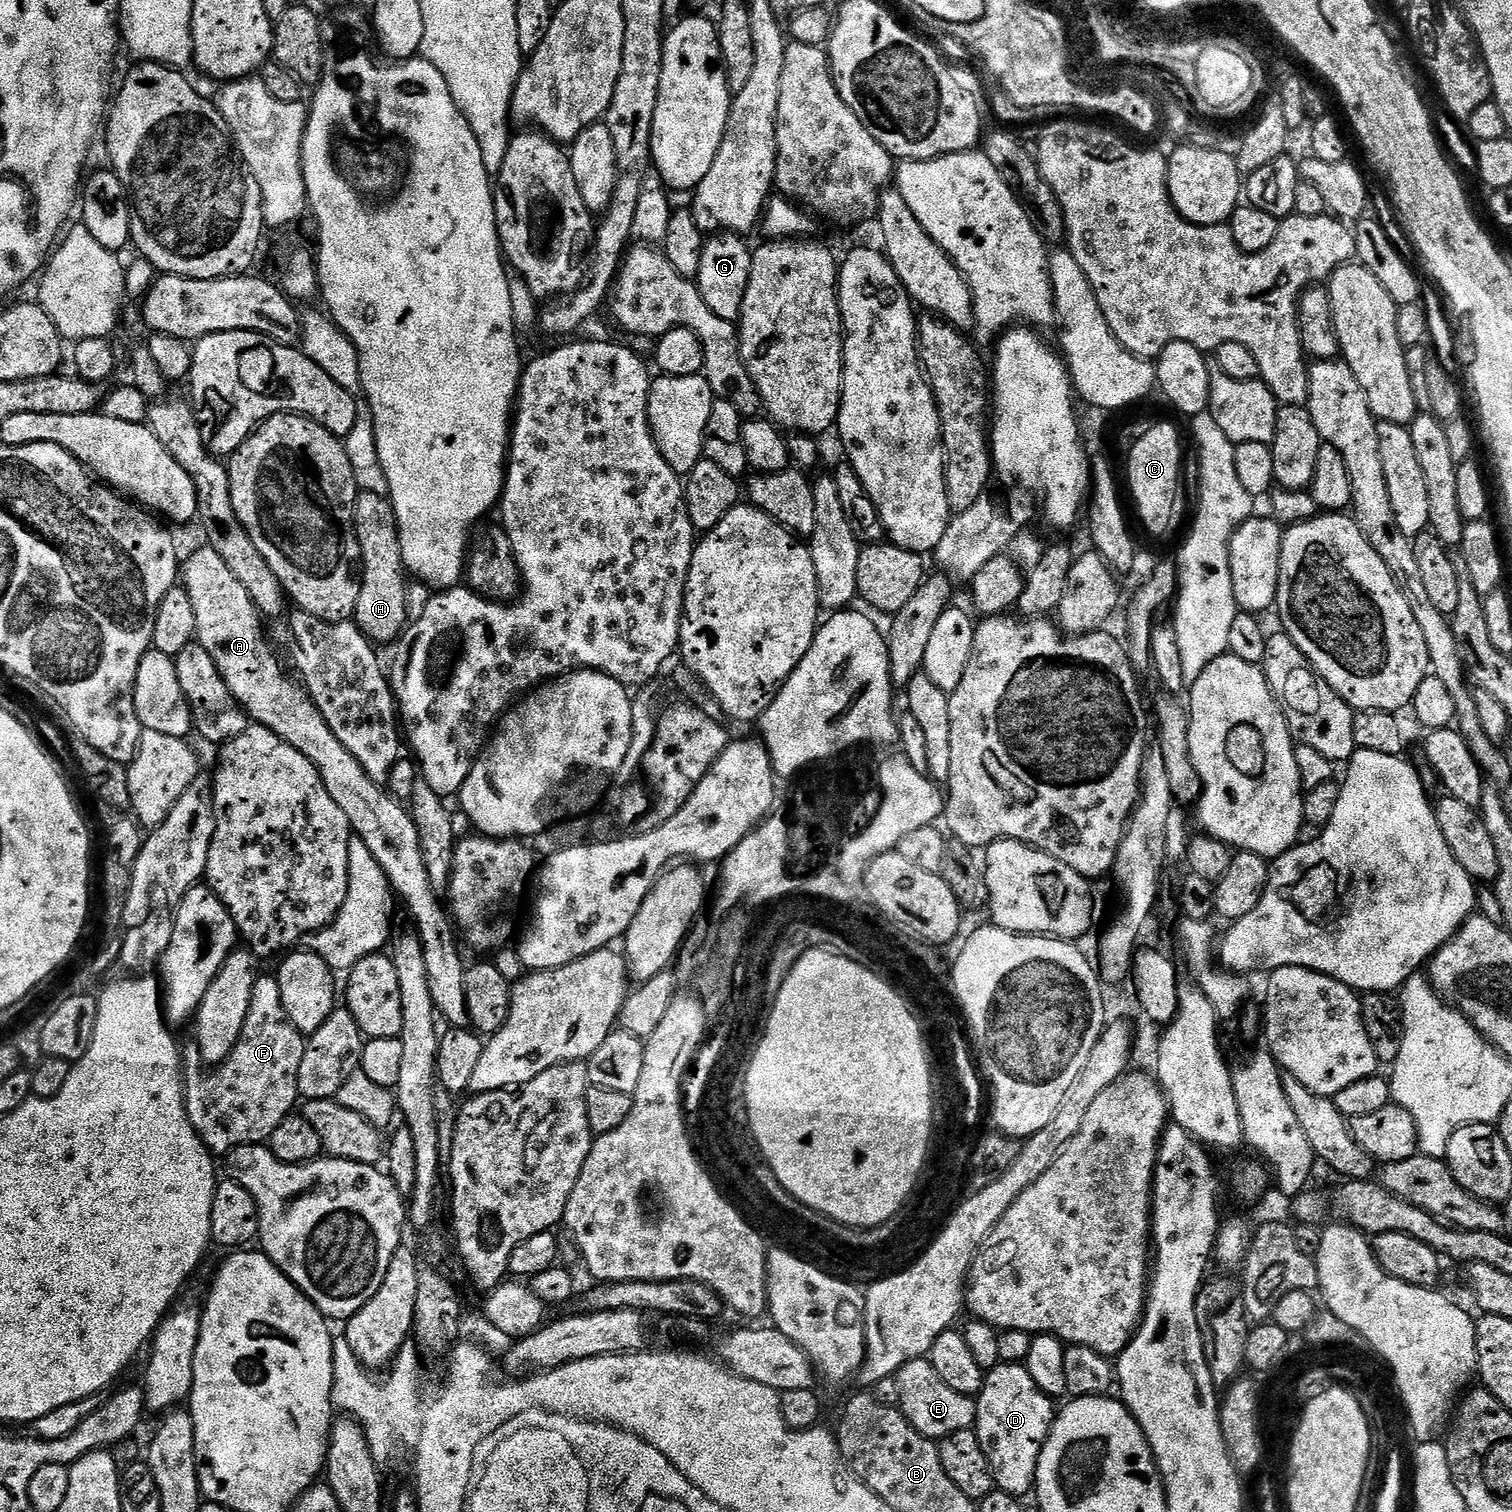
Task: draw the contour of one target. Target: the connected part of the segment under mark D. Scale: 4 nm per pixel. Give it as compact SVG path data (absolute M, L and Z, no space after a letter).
M1001 1362L997 1368L987 1369L984 1385L980 1395L975 1397L975 1402L974 1431L992 1467L996 1488L1011 1496L1024 1498L1036 1486L1038 1458L1054 1419L1053 1397L1034 1386L1034 1378L1030 1378L1023 1364Z

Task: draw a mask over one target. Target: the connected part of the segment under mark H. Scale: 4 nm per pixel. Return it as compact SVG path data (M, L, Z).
M360 492L356 497L356 537L360 543L362 553L362 579L360 582L360 593L358 594L358 606L354 623L358 625L361 632L375 645L392 644L403 637L410 621L406 610L406 594L408 593L409 581L404 580L406 569L402 558L402 546L398 534L398 522L392 509L392 502L387 496L379 496L373 492Z

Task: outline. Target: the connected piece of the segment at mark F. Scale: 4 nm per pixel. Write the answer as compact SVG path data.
M257 979L238 1046L213 1076L189 1071L184 1077L184 1105L209 1152L224 1158L238 1146L264 1144L278 1130L282 1118L293 1115L292 1107L300 1096L298 1069L302 1066L305 1039L305 1033L290 1022L286 1006L282 1006L279 979Z

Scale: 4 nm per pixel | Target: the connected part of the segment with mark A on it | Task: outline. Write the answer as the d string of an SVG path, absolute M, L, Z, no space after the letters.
M201 546L188 561L186 559L183 561L182 586L190 594L190 602L194 605L194 618L198 621L196 640L206 650L210 650L210 656L214 658L232 697L248 713L249 721L274 730L278 738L290 742L294 750L306 754L306 758L314 762L326 790L330 790L330 798L334 798L342 814L346 814L355 839L366 842L366 848L374 854L374 858L378 858L378 864L382 866L399 903L401 900L408 907L408 912L412 915L413 922L416 923L414 931L422 942L422 958L426 958L426 978L430 978L430 994L434 998L437 1013L443 1019L445 1016L451 1027L469 1027L468 1011L466 1010L466 978L464 977L466 963L464 964L463 958L460 957L462 944L458 939L458 932L454 927L451 915L446 911L445 905L444 908L440 905L440 900L436 897L435 890L432 889L435 888L434 881L430 878L430 874L426 874L426 862L422 862L422 842L418 842L418 826L414 826L411 811L391 792L373 782L370 774L362 770L358 758L354 758L354 754L350 754L350 750L346 750L346 746L342 746L342 742L334 738L334 730L330 730L326 718L322 718L318 706L314 706L303 683L295 679L292 681L284 673L284 668L280 665L280 656L272 649L272 644L268 641L267 634L264 633L265 621L260 611L254 606L250 594L246 594L246 586L242 586L238 578L234 578L230 566L226 566L226 562L218 558L213 548Z

